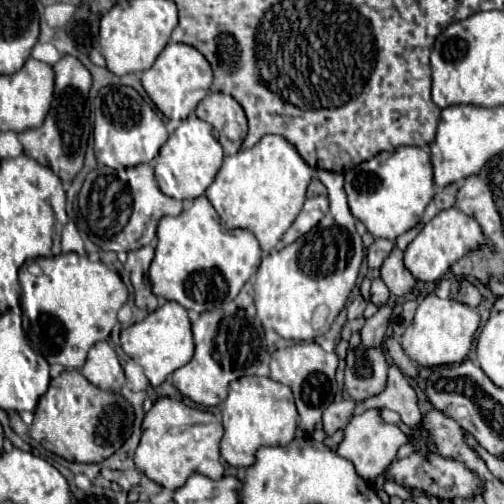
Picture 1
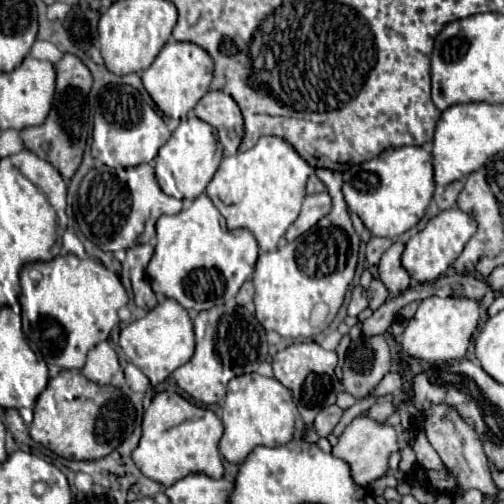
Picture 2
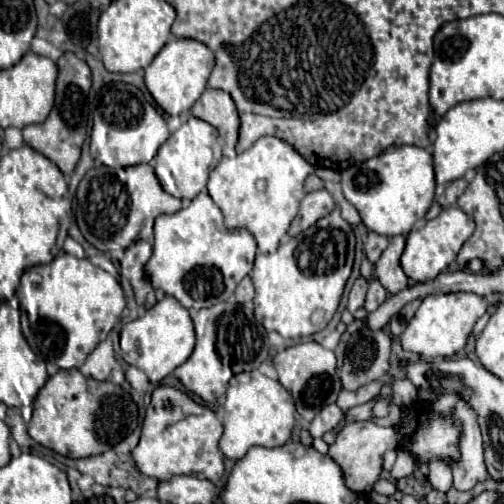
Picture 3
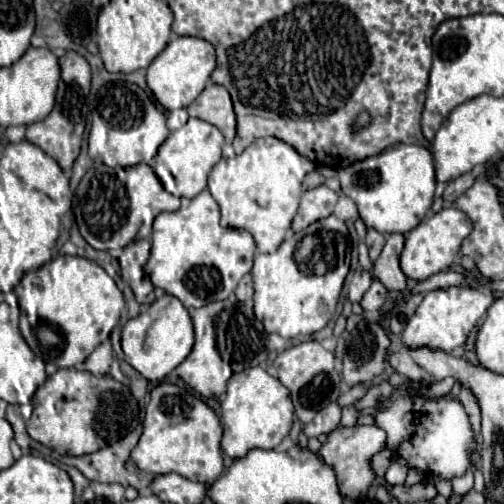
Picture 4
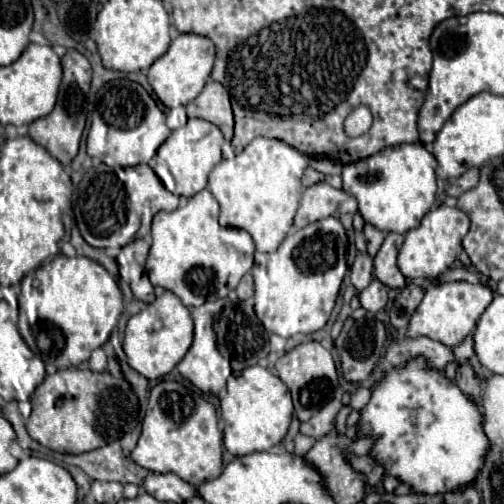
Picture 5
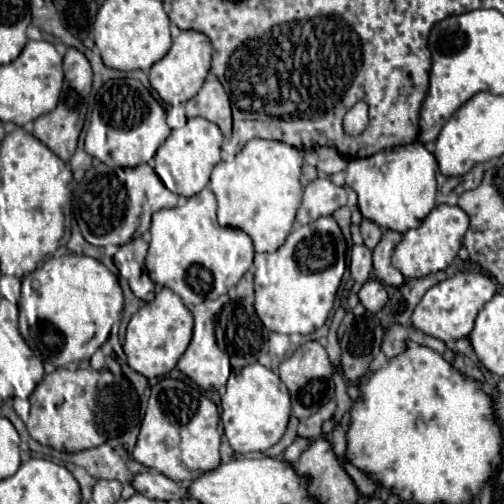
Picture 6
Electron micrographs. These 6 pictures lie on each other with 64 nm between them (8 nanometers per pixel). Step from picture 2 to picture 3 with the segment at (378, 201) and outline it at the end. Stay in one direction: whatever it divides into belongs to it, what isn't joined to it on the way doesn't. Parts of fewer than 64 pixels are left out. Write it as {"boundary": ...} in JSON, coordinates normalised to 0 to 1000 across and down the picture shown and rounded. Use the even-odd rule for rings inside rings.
{"boundary":[[[778,290],[754,310],[698,325],[675,341],[679,385],[694,397],[722,448],[758,468],[810,464],[837,437],[861,401],[861,333],[857,306],[829,290]]]}

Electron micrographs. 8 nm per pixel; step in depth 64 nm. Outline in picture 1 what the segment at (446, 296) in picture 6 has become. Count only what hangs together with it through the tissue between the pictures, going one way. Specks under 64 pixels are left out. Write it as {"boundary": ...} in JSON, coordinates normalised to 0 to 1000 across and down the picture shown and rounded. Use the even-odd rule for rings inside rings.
{"boundary":[[[849,583],[833,599],[817,643],[798,663],[798,690],[817,714],[849,730],[917,718],[937,687],[937,671],[940,659],[948,655],[948,643],[952,643],[952,627],[944,611],[933,611],[929,603],[905,595],[877,595],[861,583]]]}

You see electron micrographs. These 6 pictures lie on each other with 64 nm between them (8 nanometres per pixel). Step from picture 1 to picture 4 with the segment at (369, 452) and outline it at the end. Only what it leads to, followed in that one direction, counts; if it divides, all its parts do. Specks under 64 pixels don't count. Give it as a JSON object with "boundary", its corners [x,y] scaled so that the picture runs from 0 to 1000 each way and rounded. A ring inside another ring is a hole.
{"boundary":[[[694,845],[694,849],[667,849],[651,861],[647,877],[627,897],[643,921],[651,921],[667,937],[667,956],[675,980],[694,992],[714,992],[730,980],[730,968],[742,952],[742,937],[734,929],[734,909],[766,885],[766,857],[750,845]]]}

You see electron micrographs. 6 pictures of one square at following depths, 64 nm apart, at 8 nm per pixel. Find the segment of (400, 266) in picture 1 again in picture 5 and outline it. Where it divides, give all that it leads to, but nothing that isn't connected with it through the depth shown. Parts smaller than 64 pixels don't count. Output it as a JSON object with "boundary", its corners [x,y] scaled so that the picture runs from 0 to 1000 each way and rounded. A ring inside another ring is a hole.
{"boundary":[[[770,460],[762,472],[762,484],[754,488],[750,504],[742,508],[742,548],[770,571],[802,571],[806,552],[786,528],[790,492],[798,488],[802,468],[786,460]]]}

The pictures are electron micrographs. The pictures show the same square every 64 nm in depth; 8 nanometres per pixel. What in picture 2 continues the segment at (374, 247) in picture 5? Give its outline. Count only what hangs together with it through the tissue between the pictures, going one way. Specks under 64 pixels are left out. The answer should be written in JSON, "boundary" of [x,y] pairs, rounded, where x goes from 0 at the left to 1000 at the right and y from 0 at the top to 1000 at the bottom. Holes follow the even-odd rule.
{"boundary":[[[738,468],[726,484],[726,516],[730,516],[730,528],[746,528],[758,512],[758,504],[778,488],[778,476],[774,472],[750,472],[750,468]]]}

